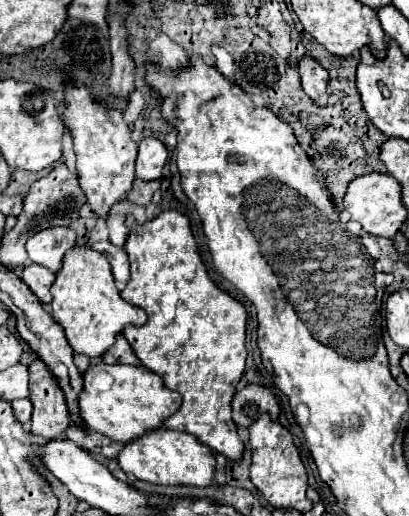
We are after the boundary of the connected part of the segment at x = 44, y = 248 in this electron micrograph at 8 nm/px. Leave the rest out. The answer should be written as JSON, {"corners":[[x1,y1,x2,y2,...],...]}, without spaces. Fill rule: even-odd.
{"corners":[[49,227,35,233,27,241,25,249,29,253,31,263,43,265,55,273,61,267,65,251,75,245,75,237,77,235,69,227]]}

